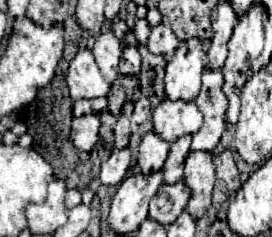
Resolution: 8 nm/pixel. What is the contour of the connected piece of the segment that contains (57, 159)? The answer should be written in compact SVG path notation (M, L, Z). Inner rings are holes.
M60 61L60 67L56 71L56 77L38 91L38 97L24 107L22 111L22 121L28 127L28 135L34 139L34 149L50 161L54 175L66 183L68 189L78 189L84 191L90 181L96 177L96 169L92 169L92 163L76 163L78 159L78 149L70 141L70 121L72 121L72 99L66 89L66 61Z

